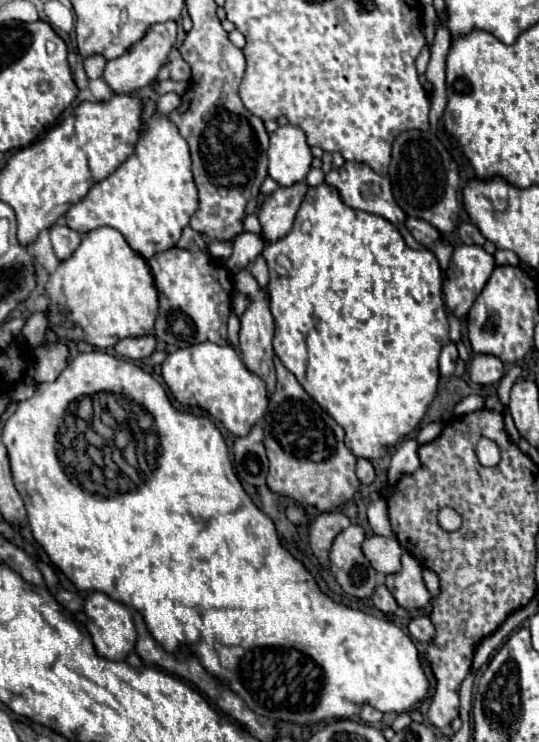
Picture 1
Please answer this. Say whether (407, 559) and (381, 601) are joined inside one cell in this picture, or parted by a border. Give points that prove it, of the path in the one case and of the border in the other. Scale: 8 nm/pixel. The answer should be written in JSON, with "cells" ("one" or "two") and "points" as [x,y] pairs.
{"cells":"two","points":[[383,582],[385,587],[388,588],[388,590],[392,593],[392,596],[394,596],[394,598],[396,599],[396,602],[398,602],[400,610]]}

